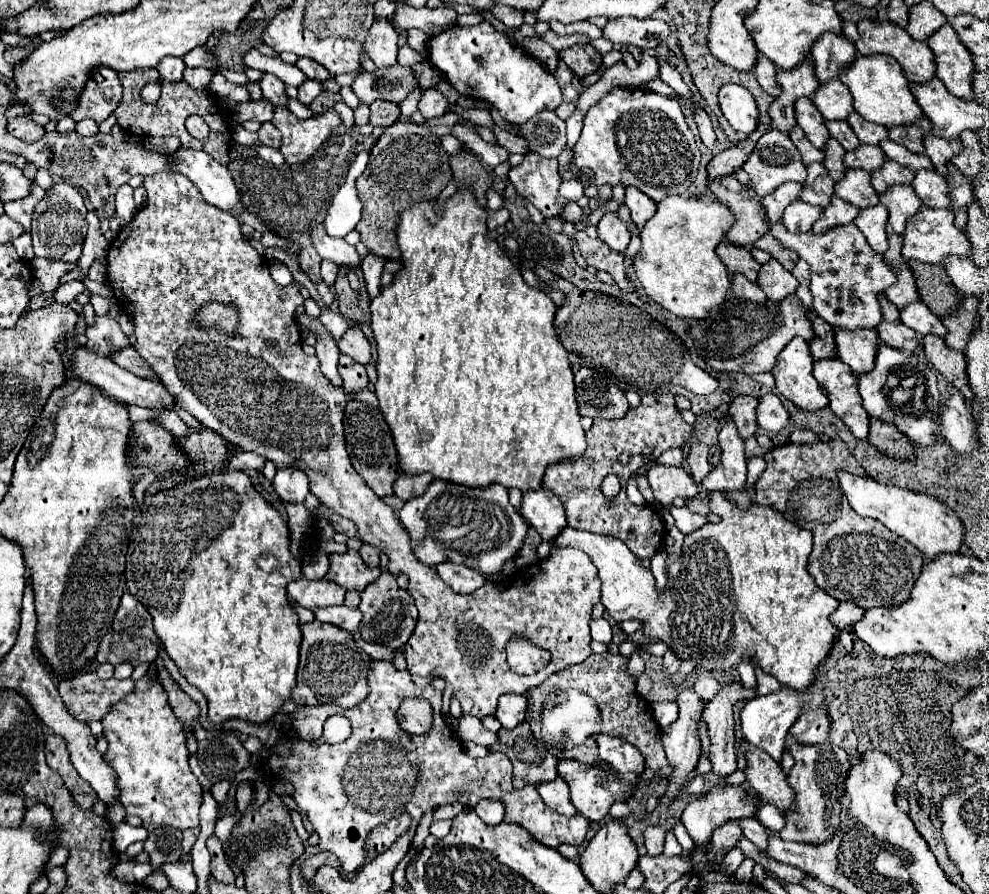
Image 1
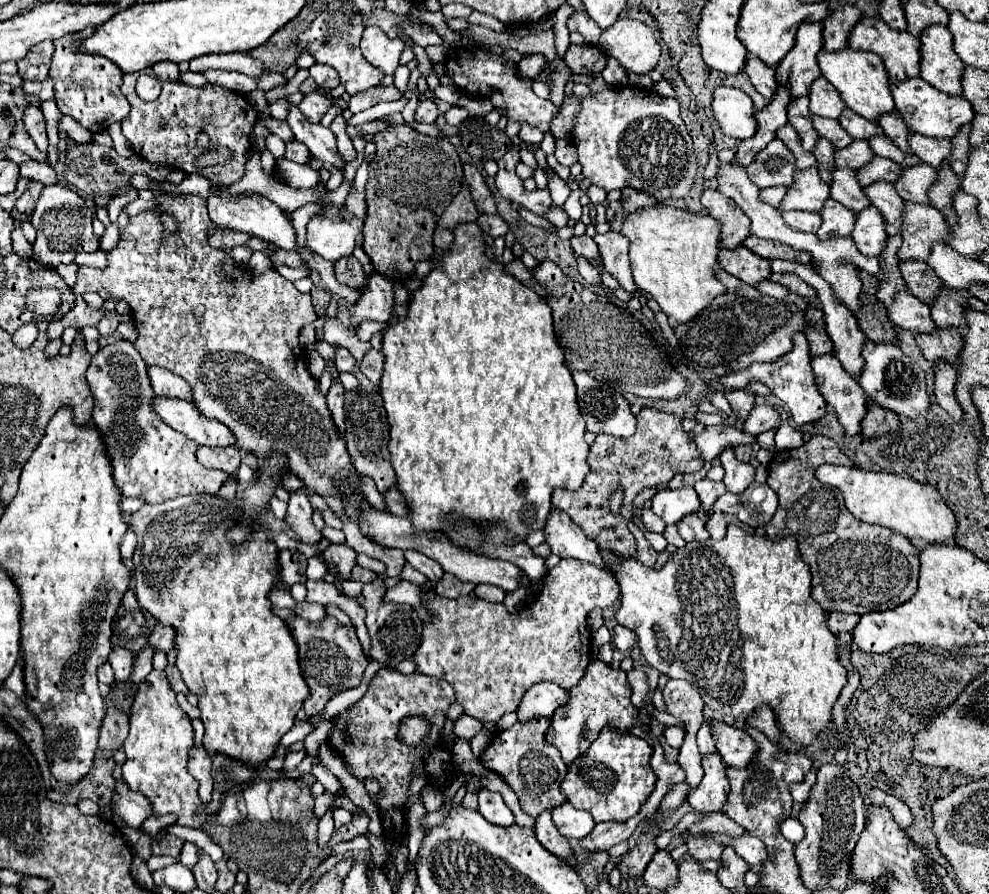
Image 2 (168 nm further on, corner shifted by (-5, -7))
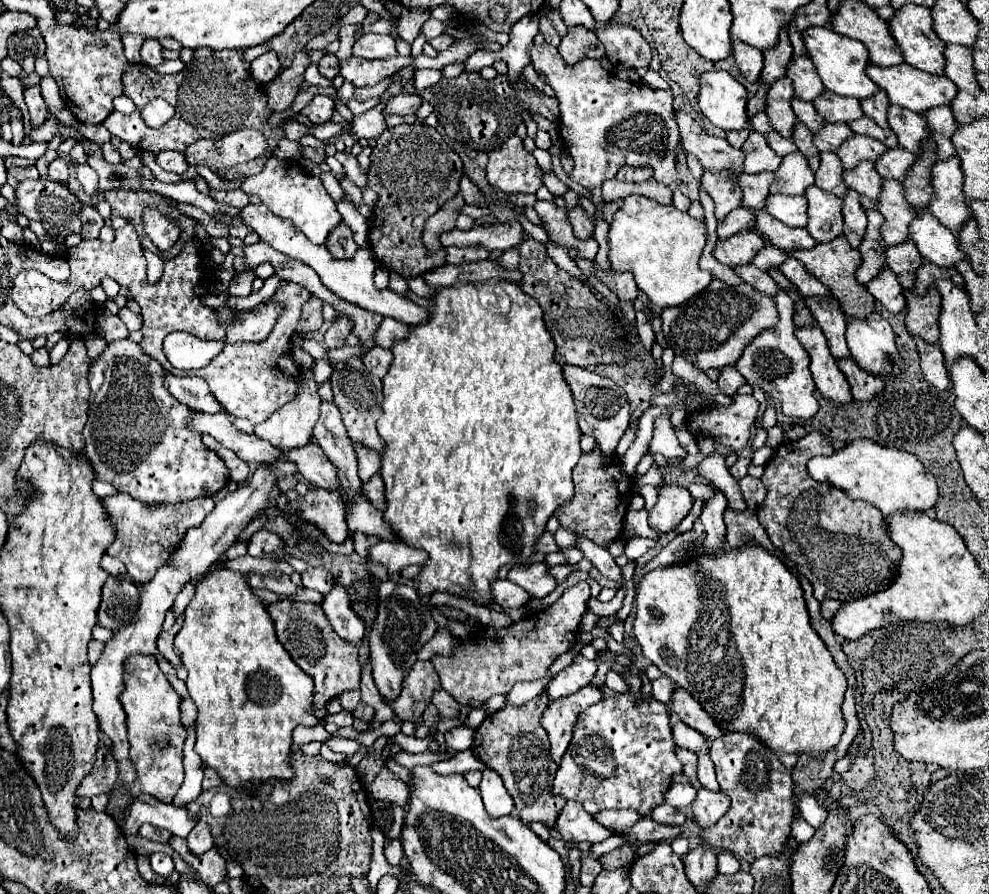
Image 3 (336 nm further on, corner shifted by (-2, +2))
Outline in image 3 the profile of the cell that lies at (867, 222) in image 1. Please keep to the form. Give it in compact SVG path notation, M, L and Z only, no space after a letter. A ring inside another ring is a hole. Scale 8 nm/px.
M851 189L847 193L847 197L843 197L843 217L845 217L843 235L855 249L861 245L865 229L867 229L867 215L865 215L859 199L861 199L859 193L855 193Z

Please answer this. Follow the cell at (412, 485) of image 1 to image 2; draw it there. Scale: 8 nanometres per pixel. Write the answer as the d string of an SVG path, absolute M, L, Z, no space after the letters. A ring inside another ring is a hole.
M396 488L386 490L386 494L384 494L384 506L386 506L386 510L388 510L390 514L394 514L394 516L406 516L406 514L408 514L406 502L404 502L402 494L400 494Z

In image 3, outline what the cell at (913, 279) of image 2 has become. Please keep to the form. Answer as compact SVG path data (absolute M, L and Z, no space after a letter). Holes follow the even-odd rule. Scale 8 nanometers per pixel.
M905 241L903 245L895 245L889 247L885 251L885 259L887 259L887 267L897 275L899 283L905 289L913 289L915 285L915 273L923 263L921 253L917 251L913 241Z

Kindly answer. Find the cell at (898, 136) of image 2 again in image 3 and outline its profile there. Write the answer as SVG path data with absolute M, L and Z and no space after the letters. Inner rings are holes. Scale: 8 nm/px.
M881 89L875 97L869 97L867 101L861 101L863 113L869 115L879 127L889 129L889 121L887 121L887 111L889 111L889 97L887 93Z

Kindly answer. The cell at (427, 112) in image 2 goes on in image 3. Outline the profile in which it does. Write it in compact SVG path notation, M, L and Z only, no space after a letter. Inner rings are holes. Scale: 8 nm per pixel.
M401 93L395 95L383 109L383 113L397 113L397 115L413 115L421 107L421 97L419 95L409 95Z

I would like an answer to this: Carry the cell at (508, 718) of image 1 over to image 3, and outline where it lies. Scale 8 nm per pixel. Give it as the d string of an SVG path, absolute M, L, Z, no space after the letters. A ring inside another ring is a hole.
M577 655L573 659L573 663L559 671L545 687L545 693L549 697L549 701L555 701L555 699L561 699L561 697L567 697L575 691L579 691L581 687L589 685L593 675L597 671L597 661L589 661L585 659L583 655Z

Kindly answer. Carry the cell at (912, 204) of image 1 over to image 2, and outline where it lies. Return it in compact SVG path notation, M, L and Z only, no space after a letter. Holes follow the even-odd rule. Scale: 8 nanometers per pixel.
M876 182L874 186L866 186L864 192L866 192L870 204L876 206L880 210L880 214L884 216L886 234L888 236L900 234L900 230L902 230L904 200L898 196L894 186L888 184L888 182Z

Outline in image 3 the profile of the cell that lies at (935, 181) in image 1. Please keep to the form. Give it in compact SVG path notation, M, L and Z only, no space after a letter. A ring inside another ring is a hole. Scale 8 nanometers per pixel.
M889 149L875 165L877 165L877 173L883 179L895 179L895 181L905 181L907 173L911 169L911 165L915 163L917 155L913 155L907 149Z

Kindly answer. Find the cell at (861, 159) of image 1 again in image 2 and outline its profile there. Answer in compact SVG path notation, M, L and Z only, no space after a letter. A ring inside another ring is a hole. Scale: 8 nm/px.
M854 140L850 146L836 150L834 154L834 166L836 168L852 168L858 170L866 162L870 162L874 156L870 144L866 140Z

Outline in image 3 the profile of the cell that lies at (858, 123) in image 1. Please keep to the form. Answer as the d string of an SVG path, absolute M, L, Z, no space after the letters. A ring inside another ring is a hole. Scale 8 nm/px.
M823 93L815 99L813 105L829 123L835 121L851 123L863 117L863 109L859 101L855 101L853 97L839 97L837 93Z

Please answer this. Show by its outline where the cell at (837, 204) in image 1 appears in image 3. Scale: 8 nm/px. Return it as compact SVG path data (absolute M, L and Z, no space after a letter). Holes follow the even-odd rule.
M811 187L805 193L809 201L807 231L815 241L831 241L843 233L843 201L819 187Z

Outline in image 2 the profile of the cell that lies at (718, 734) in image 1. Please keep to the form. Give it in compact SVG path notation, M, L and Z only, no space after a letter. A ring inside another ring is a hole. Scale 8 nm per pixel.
M710 754L702 758L702 768L704 778L700 786L688 796L688 802L694 810L722 812L730 790L730 784L726 780L726 764L722 764L722 758L718 754Z

